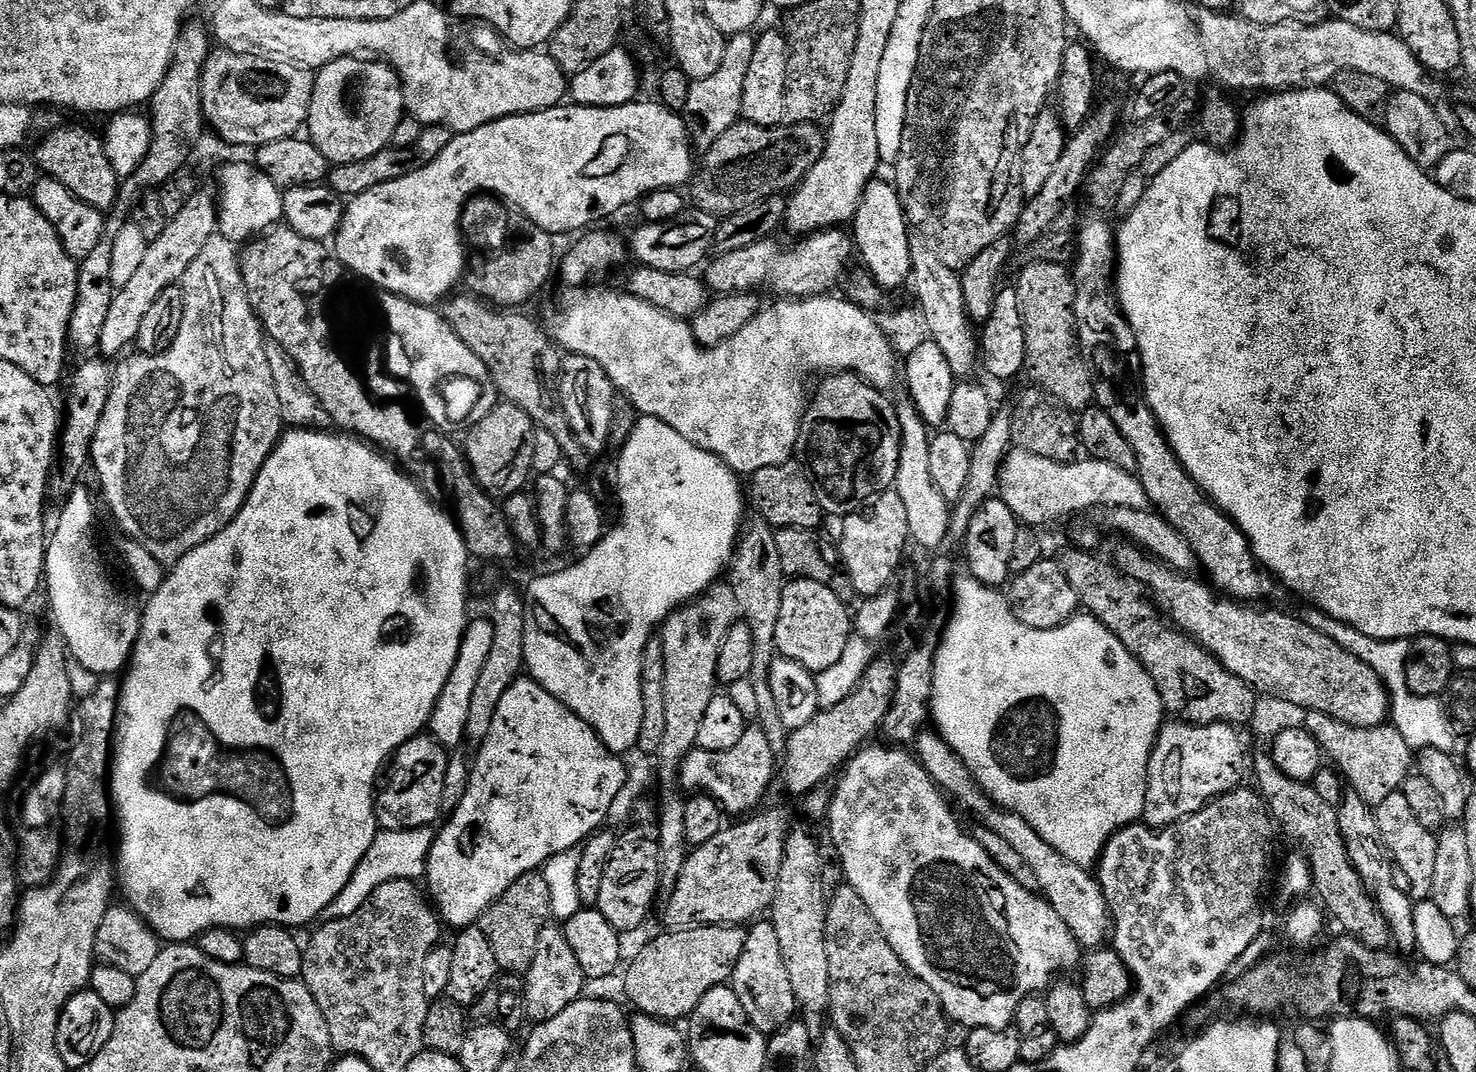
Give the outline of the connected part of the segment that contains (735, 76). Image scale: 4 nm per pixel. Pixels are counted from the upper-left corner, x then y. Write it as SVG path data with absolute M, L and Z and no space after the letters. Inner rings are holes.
M743 32L737 36L729 36L724 41L722 66L718 66L710 78L691 81L689 97L682 109L684 125L688 131L689 141L697 153L703 154L730 130L741 119L742 86L746 83L746 74L750 70L750 61L754 54L756 36L752 32Z

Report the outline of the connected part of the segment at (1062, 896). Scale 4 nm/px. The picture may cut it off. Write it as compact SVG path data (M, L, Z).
M939 731L921 732L914 745L914 755L941 792L951 797L957 805L960 803L966 811L973 812L983 827L1006 838L1006 842L1014 846L1015 852L1022 854L1022 858L1034 869L1034 875L1038 877L1039 895L1058 913L1058 918L1062 918L1062 922L1070 926L1070 934L1074 934L1081 949L1099 950L1105 947L1114 925L1108 903L1100 889L1099 879L1089 869L1079 868L1077 864L1058 854L1058 850L1054 850L1050 842L1043 840L1038 830L1030 826L1030 822L993 804L992 797L980 787L966 762L962 762L962 758L947 744Z

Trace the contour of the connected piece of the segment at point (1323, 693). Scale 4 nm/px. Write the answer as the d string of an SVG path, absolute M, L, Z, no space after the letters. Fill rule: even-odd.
M1135 546L1124 547L1128 548L1120 548L1116 552L1116 557L1114 557L1116 567L1119 568L1129 580L1139 584L1141 588L1145 589L1147 595L1151 597L1161 613L1163 613L1175 627L1179 628L1188 639L1196 641L1196 643L1199 644L1204 651L1209 652L1219 664L1226 666L1226 670L1230 670L1230 674L1242 678L1242 682L1246 682L1252 688L1256 689L1260 696L1273 696L1283 701L1292 702L1296 706L1304 707L1308 713L1321 712L1330 718L1334 718L1338 722L1346 722L1346 726L1354 726L1355 728L1378 728L1389 719L1390 703L1388 691L1386 691L1384 683L1380 681L1380 678L1375 674L1374 670L1356 658L1354 654L1348 653L1346 649L1343 649L1342 646L1334 642L1332 638L1328 638L1324 634L1319 633L1318 630L1314 630L1314 627L1308 625L1299 615L1287 616L1284 612L1271 612L1268 608L1256 608L1260 606L1253 606L1248 602L1231 599L1213 590L1207 583L1204 583L1205 585L1199 584L1198 581L1192 580L1196 578L1193 578L1191 575L1181 574L1177 572L1175 568L1169 568L1167 564L1156 559L1155 556L1148 555L1143 548L1137 548Z

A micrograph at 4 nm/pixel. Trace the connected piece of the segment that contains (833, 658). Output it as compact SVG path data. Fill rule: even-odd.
M792 578L782 590L782 610L778 614L776 651L785 660L798 662L813 674L830 670L854 636L854 620L849 605L843 604L828 584Z

